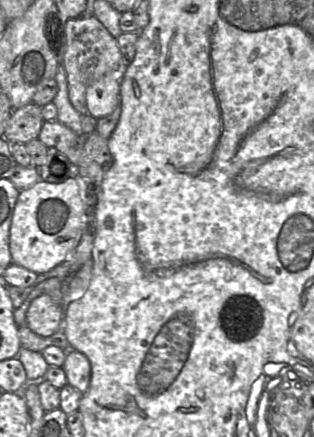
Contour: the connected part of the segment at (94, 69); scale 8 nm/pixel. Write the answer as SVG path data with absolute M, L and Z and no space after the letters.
M94 16L70 19L62 26L63 53L60 62L66 70L68 96L72 106L81 115L89 115L86 91L99 78L110 73L121 73L121 52L117 39Z

